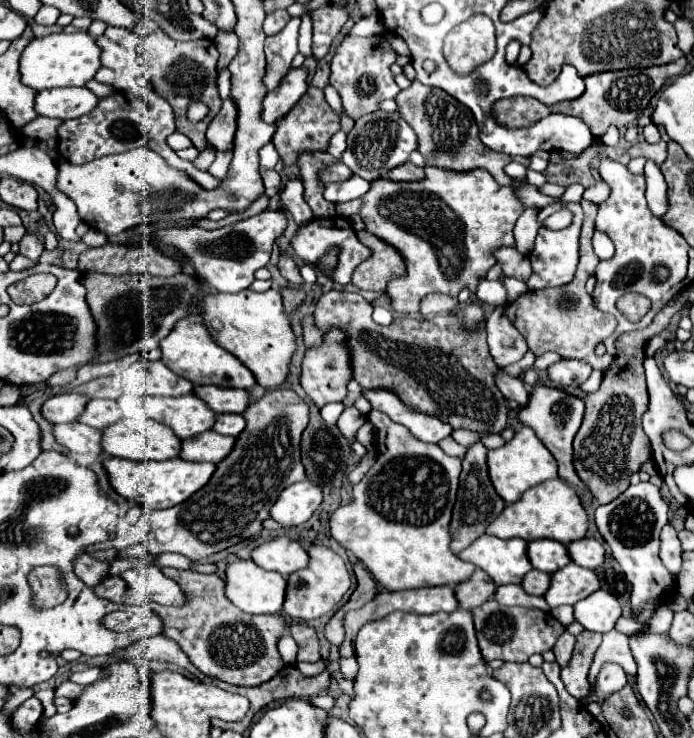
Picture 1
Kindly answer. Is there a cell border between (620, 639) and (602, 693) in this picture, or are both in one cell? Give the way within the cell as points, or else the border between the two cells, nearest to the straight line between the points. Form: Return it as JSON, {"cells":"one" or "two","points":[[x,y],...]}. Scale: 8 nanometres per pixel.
{"cells":"two","points":[[594,689],[596,679],[604,663],[617,663],[617,665],[624,669],[629,678]]}

